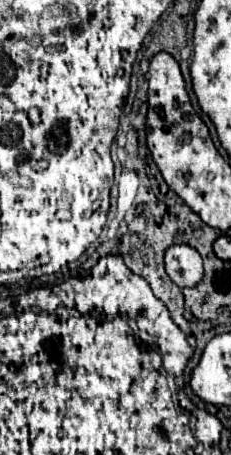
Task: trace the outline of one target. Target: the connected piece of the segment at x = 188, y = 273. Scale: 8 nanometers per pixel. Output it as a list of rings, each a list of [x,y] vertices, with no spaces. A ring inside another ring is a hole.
[[[185,243],[171,245],[165,251],[165,271],[175,285],[195,287],[203,279],[201,255]]]

